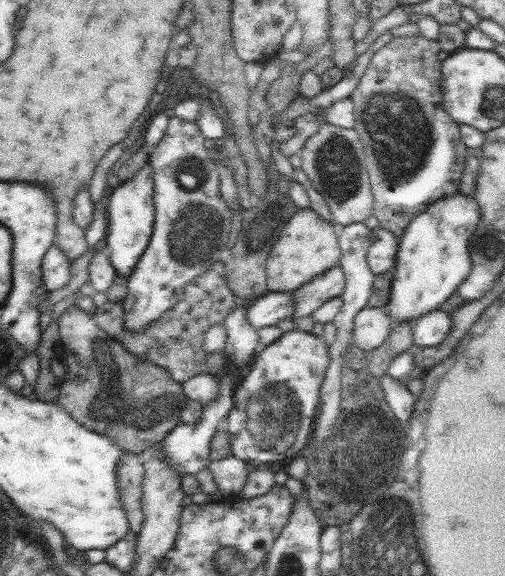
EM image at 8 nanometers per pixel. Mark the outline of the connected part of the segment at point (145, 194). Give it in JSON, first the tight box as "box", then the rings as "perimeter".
{"box":[102,162,154,277],"perimeter":[[[150,162],[136,173],[127,182],[114,187],[107,194],[105,205],[108,216],[108,236],[102,247],[107,251],[116,274],[130,277],[134,268],[139,264],[140,258],[150,242],[153,232],[154,214],[154,168]]]}

